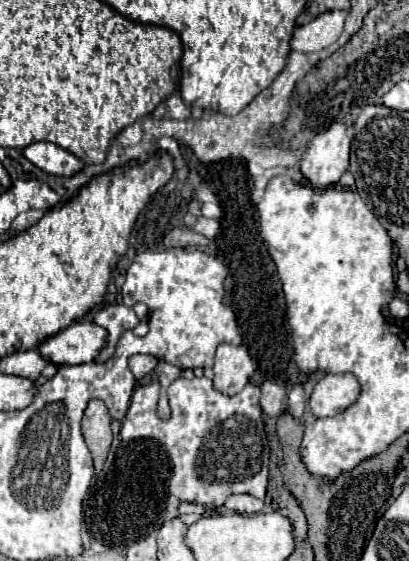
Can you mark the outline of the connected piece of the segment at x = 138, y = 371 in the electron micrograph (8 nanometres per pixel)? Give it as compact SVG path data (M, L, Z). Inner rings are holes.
M135 354L129 358L129 370L133 372L135 378L143 378L157 366L157 358L149 354Z

